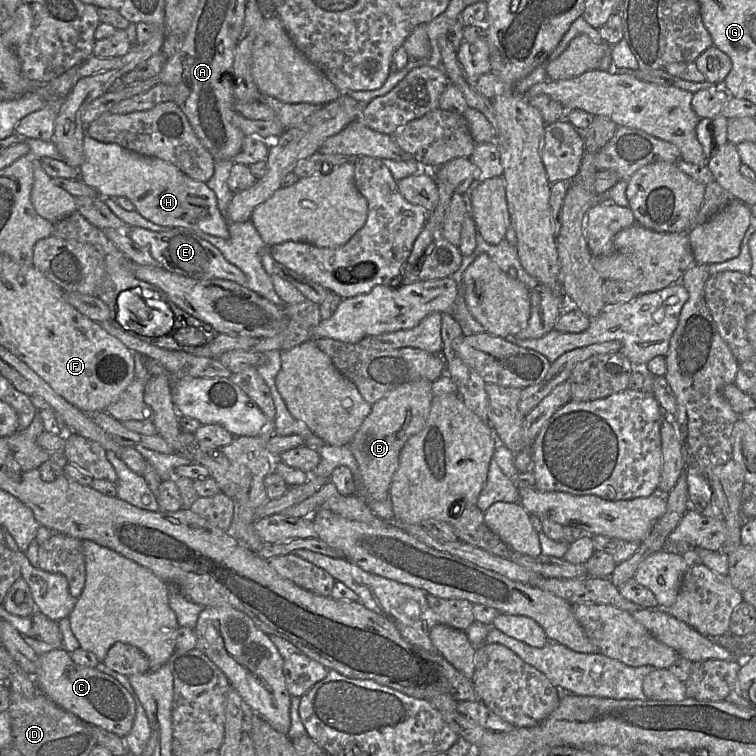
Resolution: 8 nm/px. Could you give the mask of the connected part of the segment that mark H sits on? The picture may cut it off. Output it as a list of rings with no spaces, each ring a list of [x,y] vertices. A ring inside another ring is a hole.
[[[87,134],[85,135],[83,140],[83,154],[84,154],[84,161],[78,170],[78,178],[87,186],[95,189],[100,197],[107,197],[107,198],[125,197],[134,204],[135,211],[138,212],[142,217],[149,220],[150,222],[153,222],[154,224],[163,227],[186,228],[193,231],[201,231],[203,233],[221,237],[224,239],[229,238],[229,230],[228,230],[229,221],[227,221],[227,219],[225,218],[225,216],[222,214],[222,212],[218,207],[216,194],[207,186],[206,183],[190,178],[181,170],[179,170],[175,165],[159,158],[140,155],[126,148],[123,148],[122,146],[115,143],[99,142],[88,136]]]

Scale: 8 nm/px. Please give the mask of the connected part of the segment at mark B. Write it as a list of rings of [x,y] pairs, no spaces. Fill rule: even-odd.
[[[428,380],[404,383],[372,405],[370,414],[355,433],[348,448],[358,464],[358,490],[368,505],[371,501],[389,498],[392,478],[399,466],[400,452],[413,435],[422,431],[434,398],[432,384]]]

